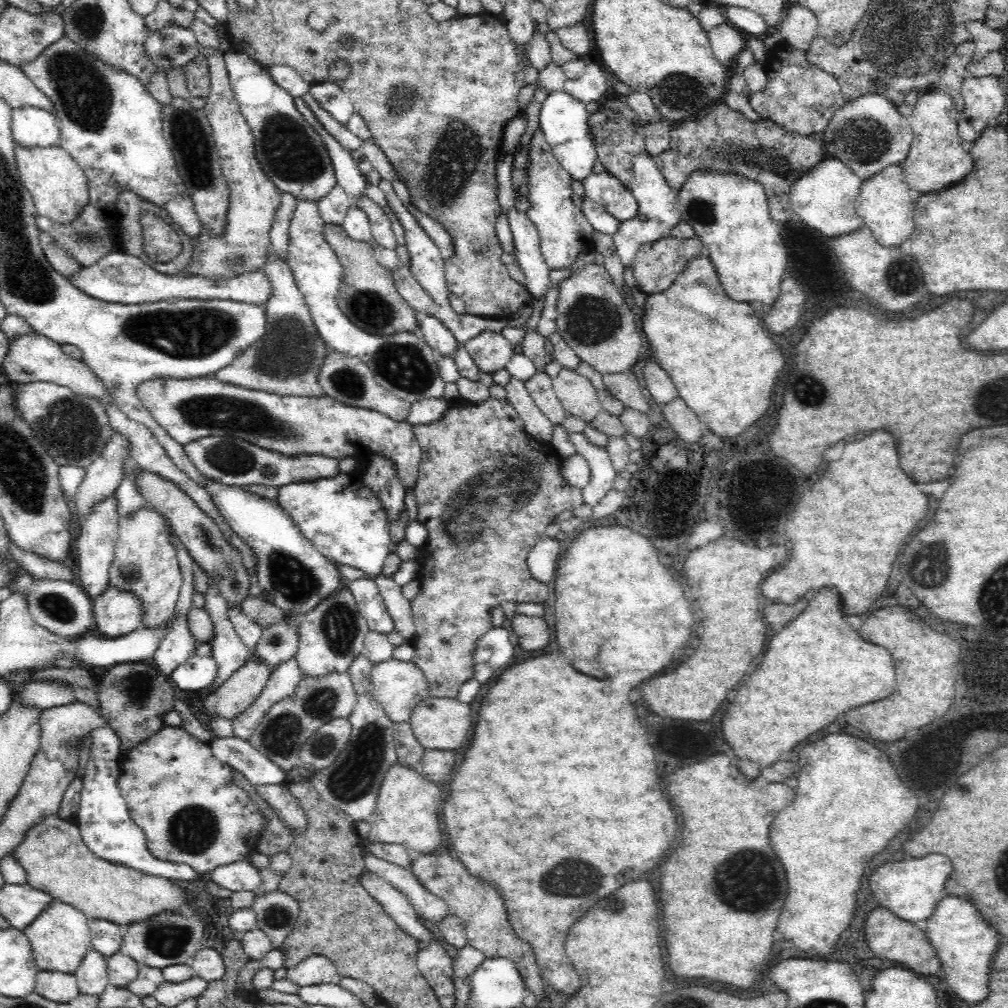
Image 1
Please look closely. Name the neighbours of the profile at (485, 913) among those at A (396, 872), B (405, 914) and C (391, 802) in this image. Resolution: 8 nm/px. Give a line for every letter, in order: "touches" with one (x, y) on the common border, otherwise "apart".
A: touches (429, 891)
B: apart
C: touches (423, 851)

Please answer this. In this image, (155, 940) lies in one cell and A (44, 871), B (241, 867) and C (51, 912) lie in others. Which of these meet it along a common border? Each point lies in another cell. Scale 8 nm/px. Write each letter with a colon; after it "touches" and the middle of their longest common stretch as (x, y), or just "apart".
A: touches (151, 917)
B: apart
C: apart

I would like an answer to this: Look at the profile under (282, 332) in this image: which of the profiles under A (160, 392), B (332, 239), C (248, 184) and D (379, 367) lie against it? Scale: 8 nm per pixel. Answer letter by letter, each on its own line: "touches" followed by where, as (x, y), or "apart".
A: touches (263, 391)
B: apart
C: touches (267, 259)
D: touches (306, 306)

